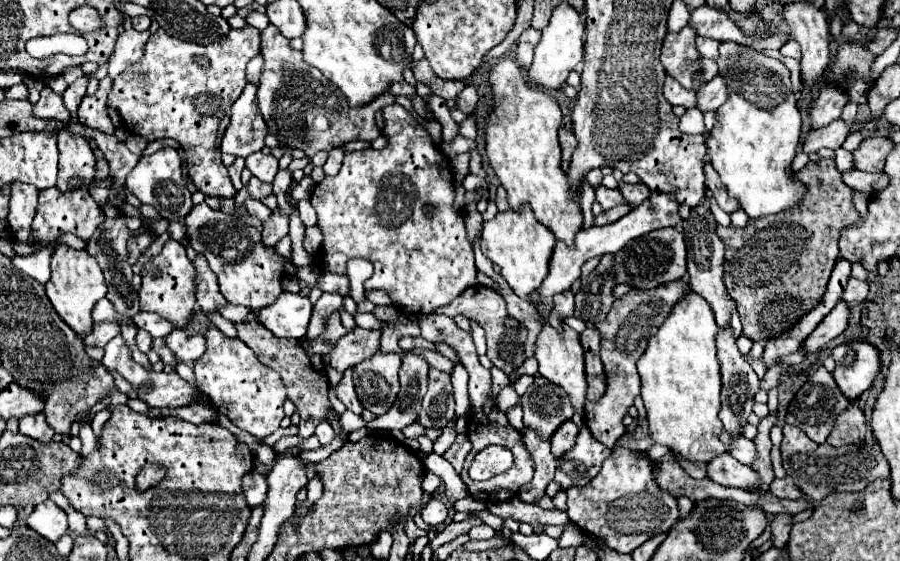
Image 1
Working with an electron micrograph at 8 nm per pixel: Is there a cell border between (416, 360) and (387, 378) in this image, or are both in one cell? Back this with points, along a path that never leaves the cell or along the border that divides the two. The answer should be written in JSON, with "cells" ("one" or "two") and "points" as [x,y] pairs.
{"cells":"two","points":[[377,416],[387,413],[399,394],[400,381],[398,372],[402,356]]}

